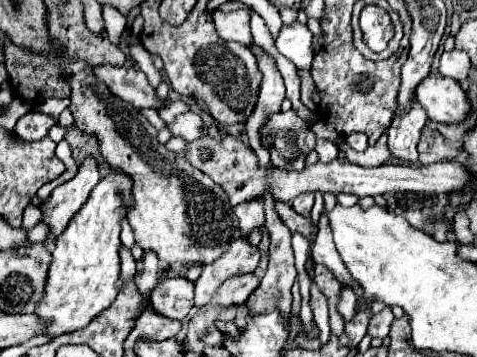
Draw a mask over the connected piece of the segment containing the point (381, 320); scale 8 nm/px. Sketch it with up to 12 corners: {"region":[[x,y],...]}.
{"region":[[390,308],[374,314],[368,336],[388,336],[394,314]]}

